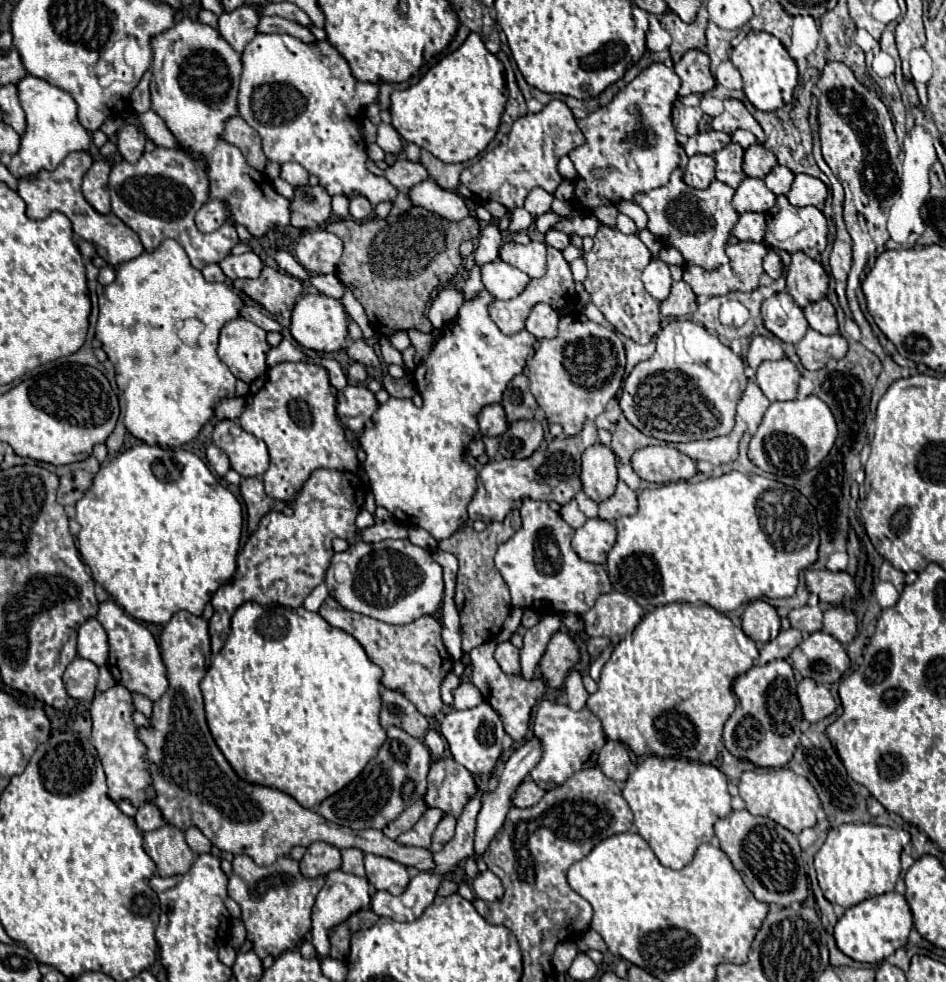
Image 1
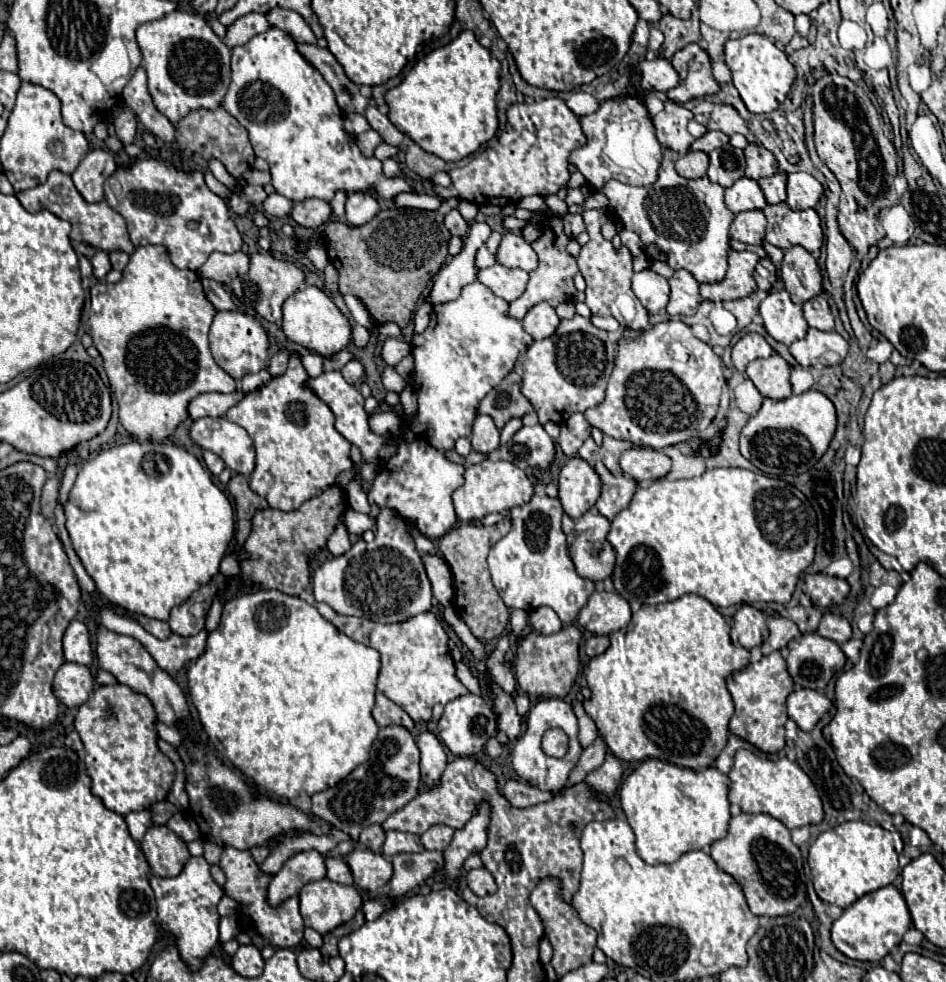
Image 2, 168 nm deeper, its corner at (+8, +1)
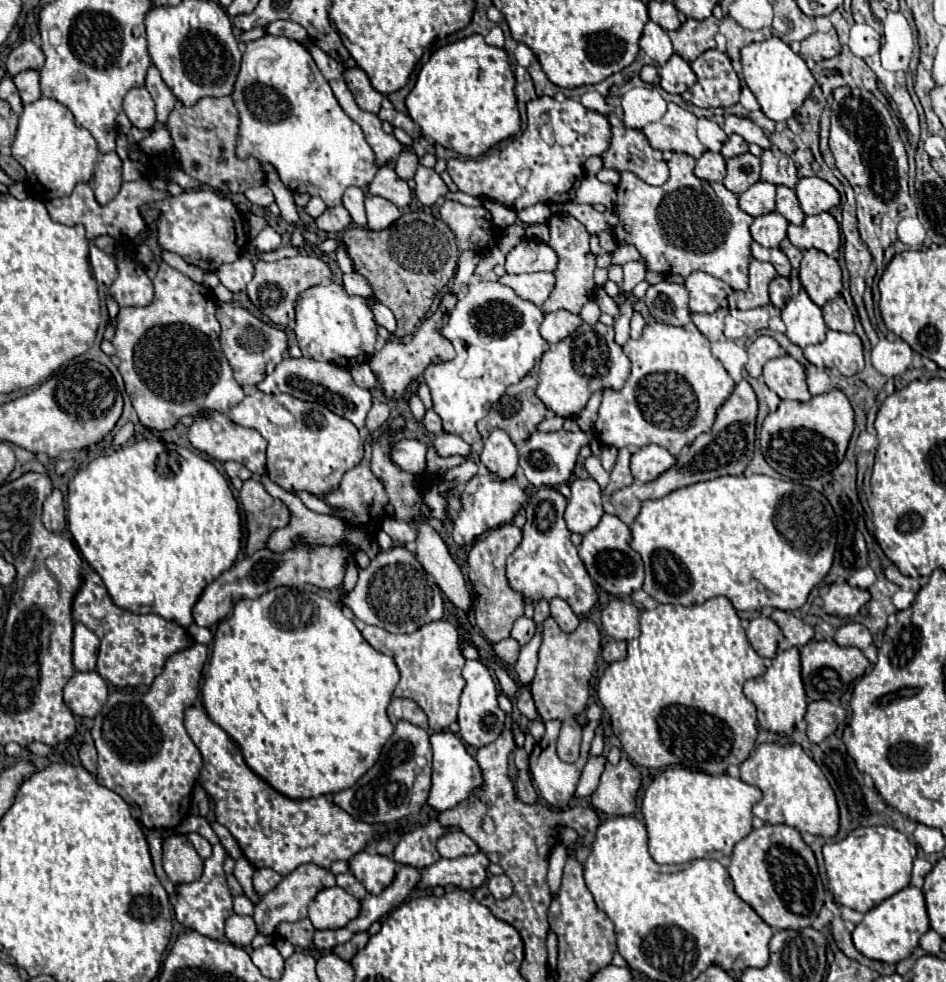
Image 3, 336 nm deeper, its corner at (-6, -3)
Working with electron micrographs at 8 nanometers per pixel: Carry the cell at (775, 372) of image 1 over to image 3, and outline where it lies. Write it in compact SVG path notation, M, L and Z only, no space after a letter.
M782 355L772 359L764 365L762 373L766 385L780 397L780 399L794 399L794 401L808 401L812 395L806 387L804 367L790 355Z

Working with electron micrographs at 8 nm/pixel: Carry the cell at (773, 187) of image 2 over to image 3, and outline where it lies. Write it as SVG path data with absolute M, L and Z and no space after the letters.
M778 185L776 187L776 211L782 213L790 223L798 225L802 223L802 219L806 217L804 211L800 209L800 203L798 203L798 197L796 197L796 191L790 189L790 187L784 187L784 185Z

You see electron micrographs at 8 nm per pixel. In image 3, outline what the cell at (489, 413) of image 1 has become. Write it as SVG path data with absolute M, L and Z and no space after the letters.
M494 429L484 439L484 449L480 453L480 461L484 467L488 467L488 471L498 475L500 479L508 479L516 473L518 451L504 429Z

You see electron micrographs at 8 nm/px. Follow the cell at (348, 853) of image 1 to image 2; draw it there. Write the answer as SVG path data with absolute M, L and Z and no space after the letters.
M326 857L326 877L330 881L336 881L336 883L342 883L342 885L352 885L352 873L350 873L350 867L342 861L342 859L334 859L334 857Z

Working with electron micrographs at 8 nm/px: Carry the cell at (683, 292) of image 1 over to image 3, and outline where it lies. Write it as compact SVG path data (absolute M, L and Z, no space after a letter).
M694 271L686 277L686 289L690 293L690 311L692 313L714 313L720 307L720 301L732 293L732 289L704 273L704 271Z

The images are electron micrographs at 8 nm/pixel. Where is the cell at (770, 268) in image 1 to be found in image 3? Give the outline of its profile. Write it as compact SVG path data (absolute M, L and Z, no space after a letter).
M776 277L772 283L770 283L770 301L772 305L776 307L782 307L786 303L786 297L790 293L790 281L786 277Z

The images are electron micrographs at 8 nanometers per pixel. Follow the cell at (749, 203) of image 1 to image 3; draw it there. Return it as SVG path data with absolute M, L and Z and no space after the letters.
M758 181L750 189L746 189L738 199L740 199L740 207L748 215L752 215L752 217L766 215L766 213L772 213L776 209L776 205L774 205L776 187L772 183Z

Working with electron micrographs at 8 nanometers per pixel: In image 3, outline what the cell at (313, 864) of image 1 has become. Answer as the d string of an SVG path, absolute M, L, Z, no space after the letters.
M314 863L302 865L298 869L294 869L290 875L286 875L276 887L274 891L266 893L260 903L254 909L254 921L258 925L258 933L260 935L272 935L276 925L282 921L300 921L306 917L306 907L308 903L316 897L318 891L326 889L326 887L334 887L336 885L336 877L330 869L324 867L314 867Z

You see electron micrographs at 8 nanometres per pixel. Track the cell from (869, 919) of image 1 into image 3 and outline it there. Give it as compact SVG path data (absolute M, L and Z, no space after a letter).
M908 885L896 895L888 897L886 901L870 909L852 931L852 941L854 941L854 947L868 959L876 959L882 963L898 963L914 951L920 937L928 929L930 925L928 925L924 895L918 887Z

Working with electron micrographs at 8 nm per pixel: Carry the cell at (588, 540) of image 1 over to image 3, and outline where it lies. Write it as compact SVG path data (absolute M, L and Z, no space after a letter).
M606 513L600 519L600 523L582 537L580 543L580 559L584 561L588 575L594 579L596 585L600 585L604 591L612 595L632 595L642 587L642 579L644 579L642 559L628 545L628 541L630 541L628 525L622 523L616 515Z

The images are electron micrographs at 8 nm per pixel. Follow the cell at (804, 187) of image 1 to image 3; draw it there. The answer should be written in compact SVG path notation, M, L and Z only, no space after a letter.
M820 177L800 179L796 185L796 195L806 215L818 215L822 211L830 211L840 203L840 193L836 193L836 189Z

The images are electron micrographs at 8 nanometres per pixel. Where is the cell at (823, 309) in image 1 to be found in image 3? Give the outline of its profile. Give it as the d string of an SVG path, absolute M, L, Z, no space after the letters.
M842 295L824 305L822 313L824 313L824 321L826 321L828 329L854 333L854 317L852 317L852 313L850 313Z

